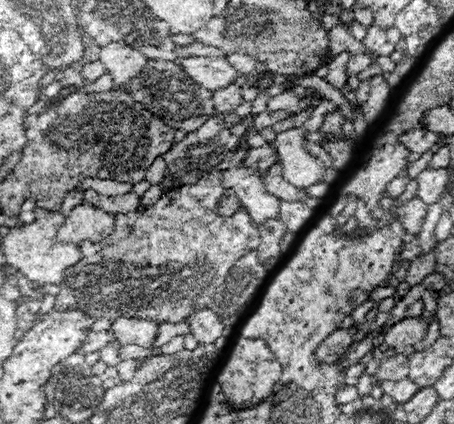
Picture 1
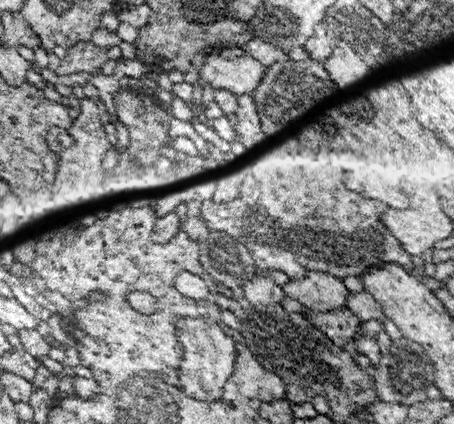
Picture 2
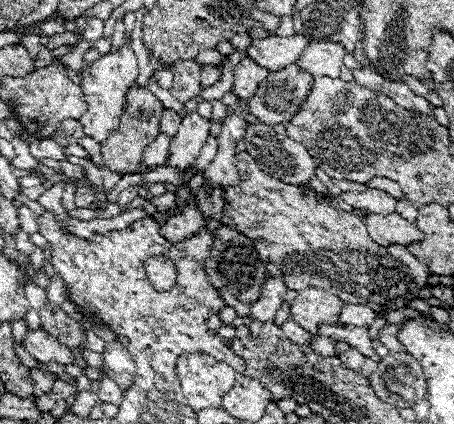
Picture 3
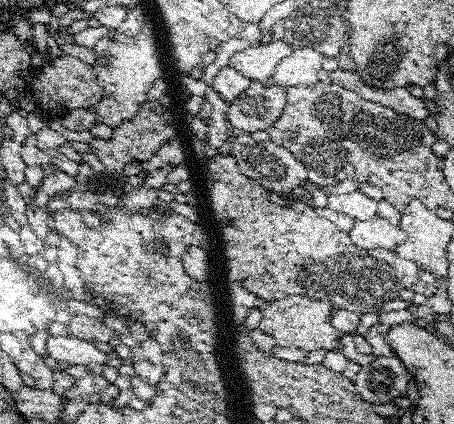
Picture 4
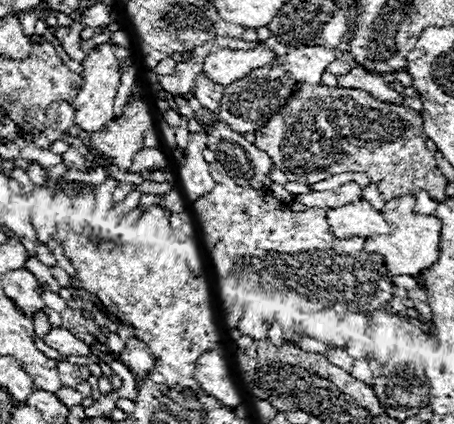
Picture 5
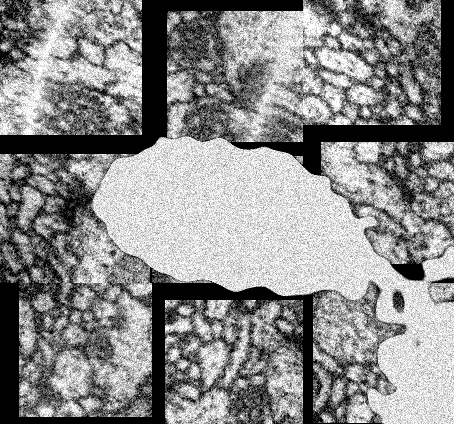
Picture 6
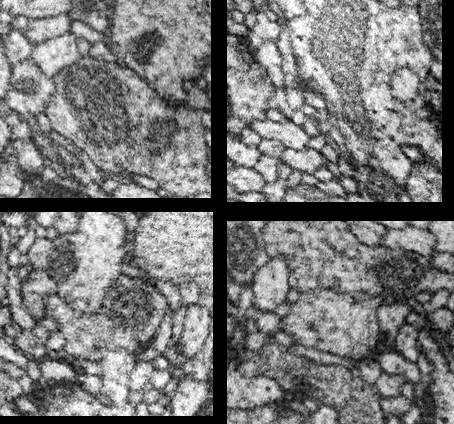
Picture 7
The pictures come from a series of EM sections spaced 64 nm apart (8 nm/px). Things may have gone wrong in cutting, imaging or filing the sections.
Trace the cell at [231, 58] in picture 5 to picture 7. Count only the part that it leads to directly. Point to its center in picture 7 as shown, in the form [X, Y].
[39, 30]

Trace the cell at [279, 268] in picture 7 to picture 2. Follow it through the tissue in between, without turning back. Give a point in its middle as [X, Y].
[266, 291]

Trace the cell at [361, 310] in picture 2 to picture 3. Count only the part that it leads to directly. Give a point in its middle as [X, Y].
[389, 335]

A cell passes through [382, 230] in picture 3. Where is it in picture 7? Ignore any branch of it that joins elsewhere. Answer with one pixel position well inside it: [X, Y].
[422, 242]

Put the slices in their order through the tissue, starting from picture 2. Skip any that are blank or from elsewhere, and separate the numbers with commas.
2, 1, 5, 3, 4, 6, 7

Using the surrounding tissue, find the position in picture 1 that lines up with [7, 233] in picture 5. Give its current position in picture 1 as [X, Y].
[448, 222]

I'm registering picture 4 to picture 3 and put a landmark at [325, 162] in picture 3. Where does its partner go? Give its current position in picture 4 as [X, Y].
[308, 165]

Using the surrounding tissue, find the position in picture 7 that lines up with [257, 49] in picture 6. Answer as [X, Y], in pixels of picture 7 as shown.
[153, 8]

